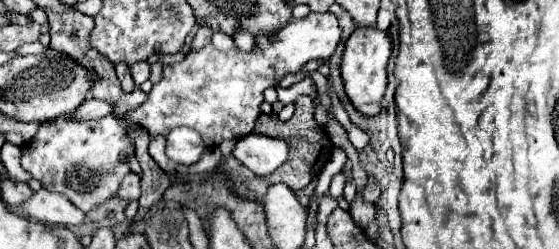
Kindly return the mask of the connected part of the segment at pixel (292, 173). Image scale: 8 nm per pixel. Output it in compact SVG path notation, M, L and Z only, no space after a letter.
M311 103L309 105L297 105L297 111L295 111L293 119L289 119L289 121L279 121L275 115L261 115L257 119L255 131L263 133L263 135L271 135L271 137L283 137L285 141L289 141L289 159L287 159L287 163L283 163L273 173L271 181L285 183L293 191L301 191L303 187L307 187L321 173L321 169L325 167L325 163L329 161L329 157L333 153L333 145L331 145L327 131L321 129L311 119Z

